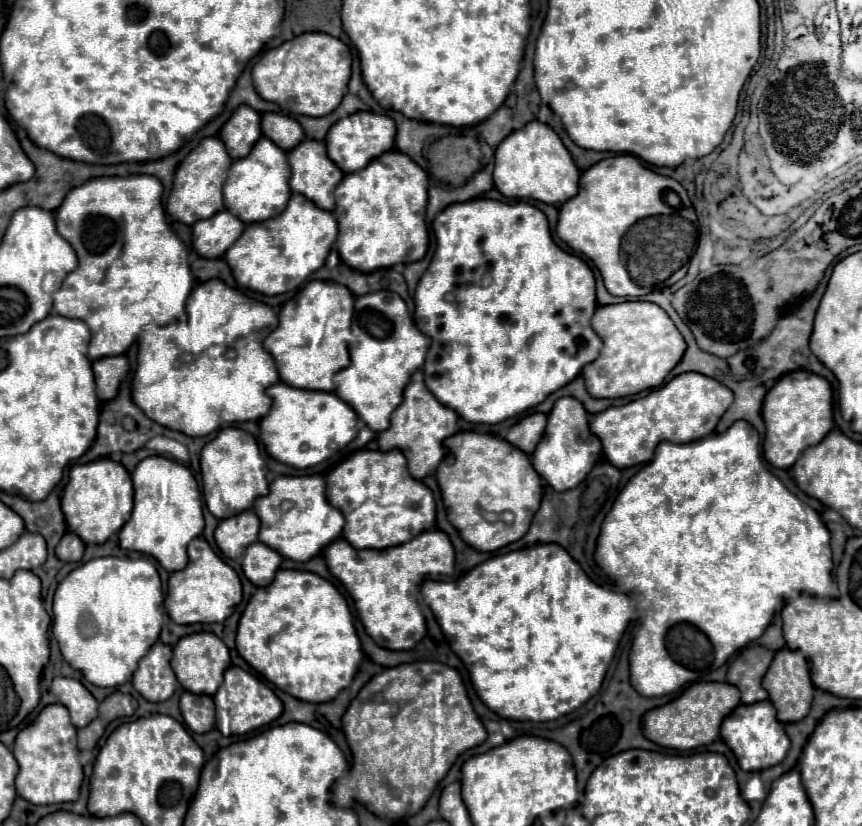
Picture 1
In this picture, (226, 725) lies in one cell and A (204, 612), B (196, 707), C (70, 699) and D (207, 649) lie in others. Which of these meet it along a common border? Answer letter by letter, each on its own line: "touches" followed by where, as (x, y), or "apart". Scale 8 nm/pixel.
A: apart
B: touches (215, 710)
C: apart
D: touches (222, 680)

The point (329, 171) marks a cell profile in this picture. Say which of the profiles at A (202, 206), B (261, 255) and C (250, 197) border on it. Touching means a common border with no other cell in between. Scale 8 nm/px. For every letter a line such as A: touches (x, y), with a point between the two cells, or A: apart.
A: apart
B: touches (311, 201)
C: touches (289, 172)

